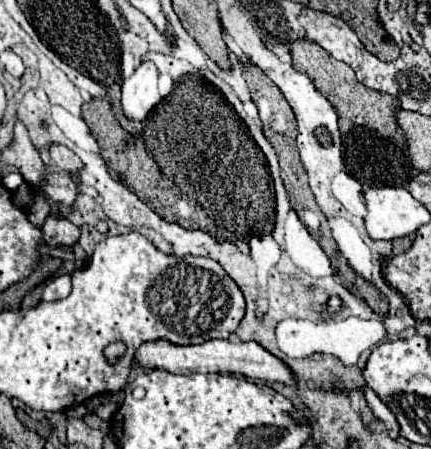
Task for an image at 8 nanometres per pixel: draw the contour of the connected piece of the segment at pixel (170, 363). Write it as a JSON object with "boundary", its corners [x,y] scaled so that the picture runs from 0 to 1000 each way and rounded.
{"boundary":[[[364,757],[364,762],[332,762],[318,784],[309,788],[309,815],[318,820],[369,820],[397,833],[480,833],[480,829],[536,829],[559,833],[573,842],[596,842],[615,851],[652,851],[666,860],[684,860],[684,833],[675,820],[643,793],[624,788],[596,762],[559,762],[541,766],[531,757],[485,757],[457,771],[401,771],[401,762]]]}

